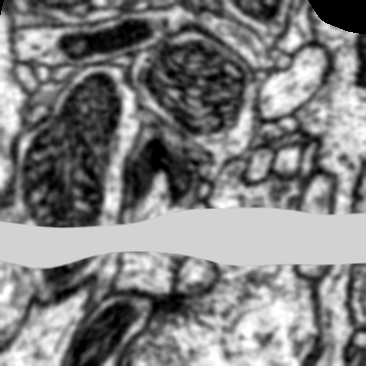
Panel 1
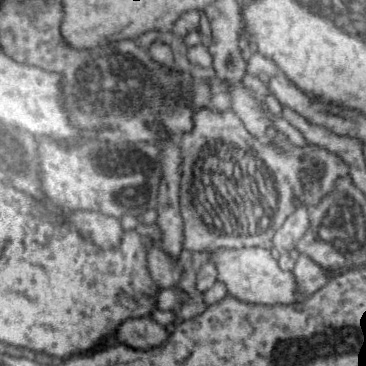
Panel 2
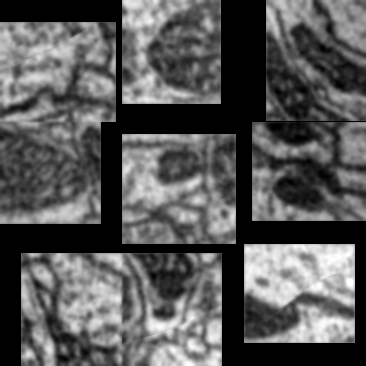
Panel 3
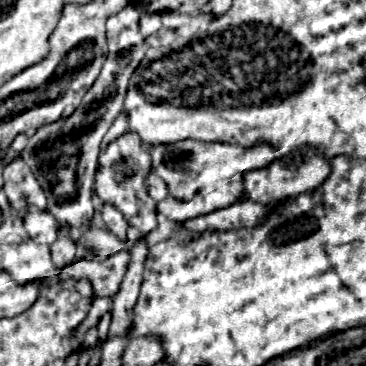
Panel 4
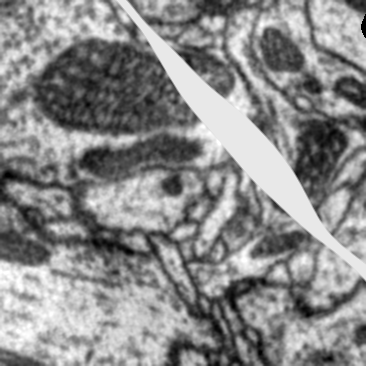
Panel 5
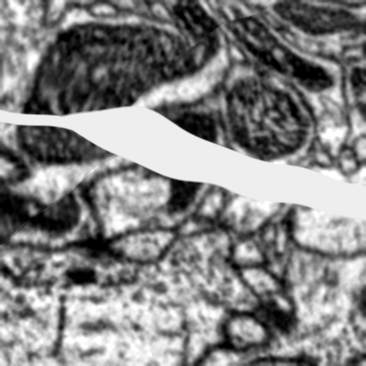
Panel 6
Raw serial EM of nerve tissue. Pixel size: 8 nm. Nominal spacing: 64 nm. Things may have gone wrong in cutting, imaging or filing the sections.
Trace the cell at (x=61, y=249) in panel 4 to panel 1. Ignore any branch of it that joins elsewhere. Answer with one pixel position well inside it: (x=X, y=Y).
(x=283, y=60)

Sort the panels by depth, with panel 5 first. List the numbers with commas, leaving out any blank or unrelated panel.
5, 4, 3, 6, 1, 2

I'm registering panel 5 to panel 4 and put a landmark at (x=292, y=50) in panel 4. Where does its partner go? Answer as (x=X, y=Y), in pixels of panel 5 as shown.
(x=52, y=74)

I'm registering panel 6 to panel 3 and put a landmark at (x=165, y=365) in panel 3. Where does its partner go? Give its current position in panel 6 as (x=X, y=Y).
(x=320, y=227)

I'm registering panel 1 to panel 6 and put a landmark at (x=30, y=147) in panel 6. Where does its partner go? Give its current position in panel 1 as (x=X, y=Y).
(x=62, y=281)

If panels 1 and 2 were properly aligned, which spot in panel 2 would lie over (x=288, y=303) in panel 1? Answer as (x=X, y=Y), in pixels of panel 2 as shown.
(x=97, y=322)

